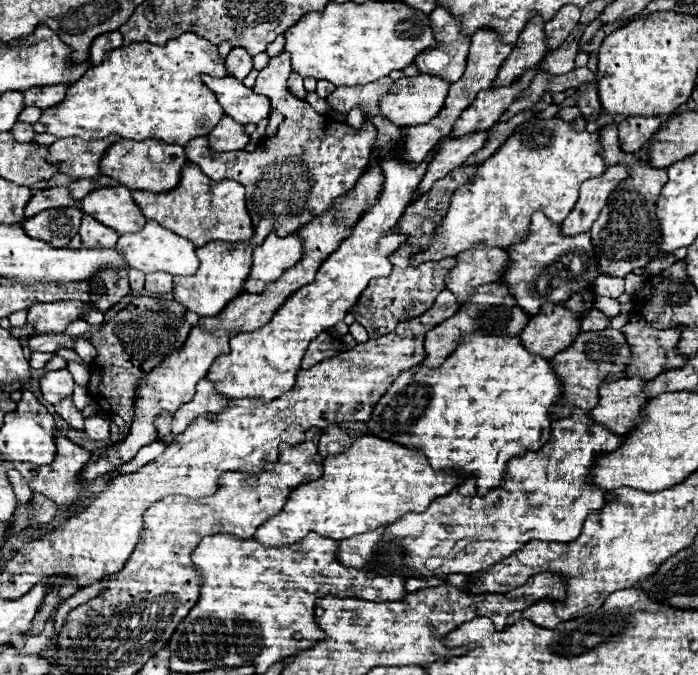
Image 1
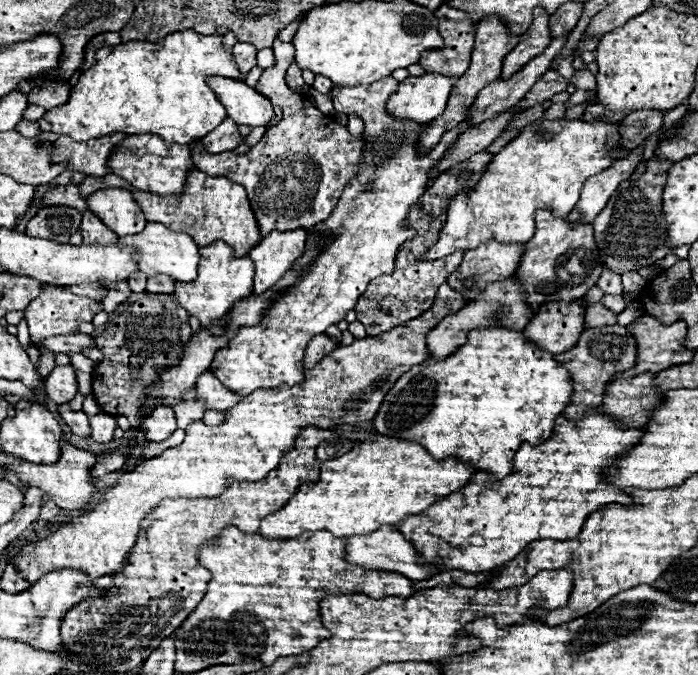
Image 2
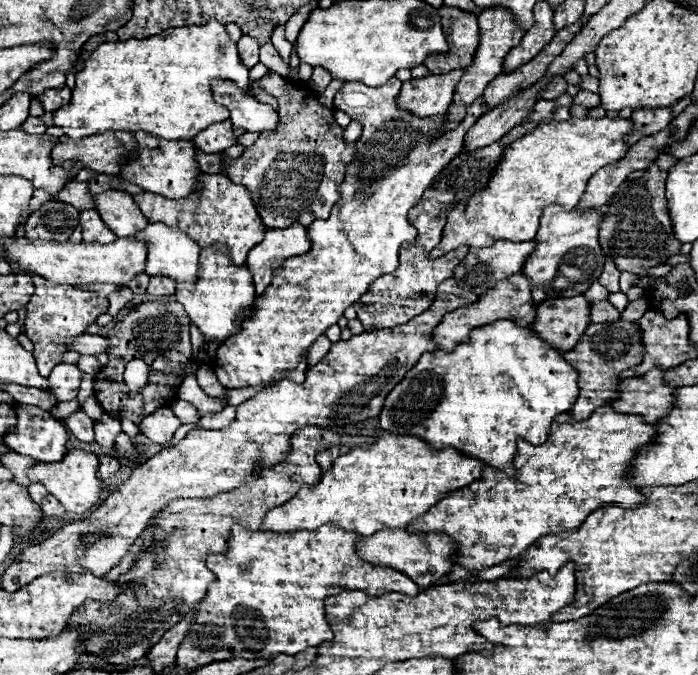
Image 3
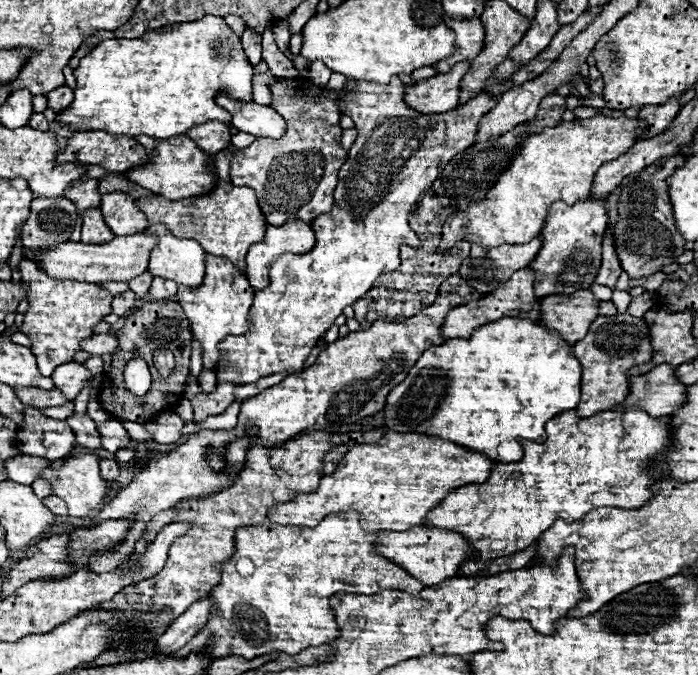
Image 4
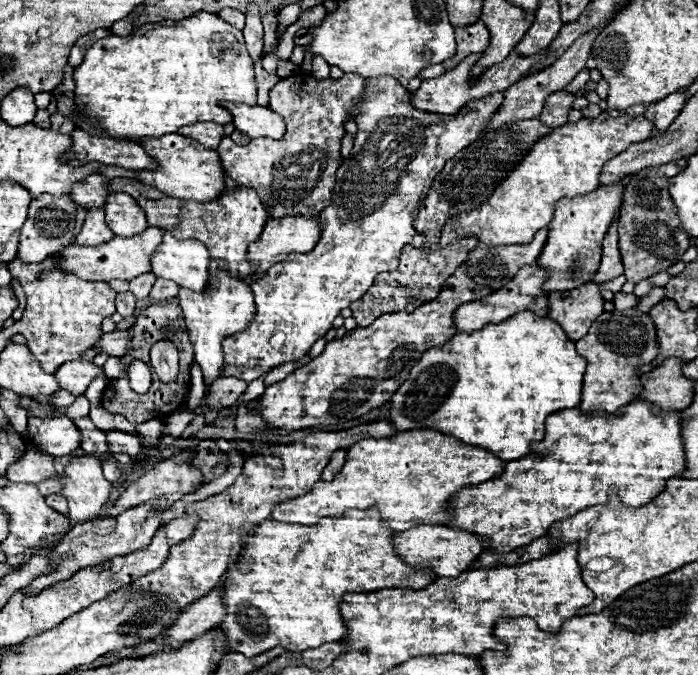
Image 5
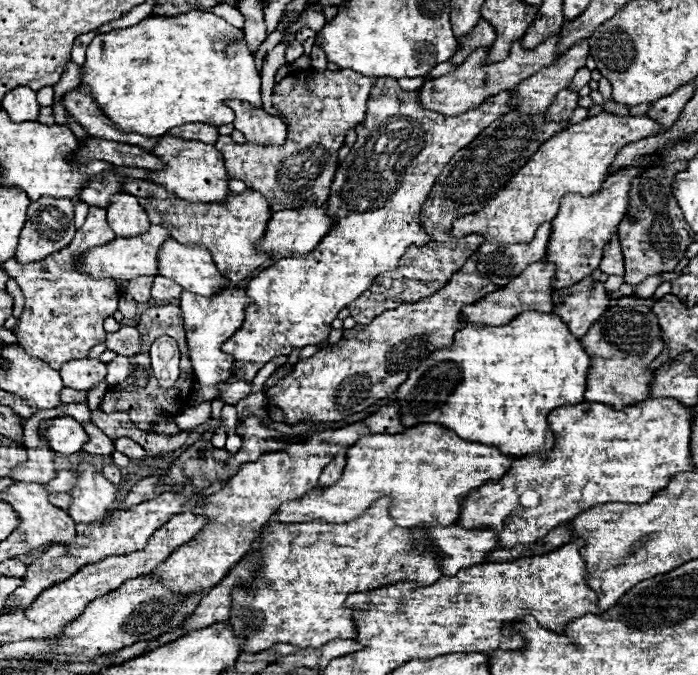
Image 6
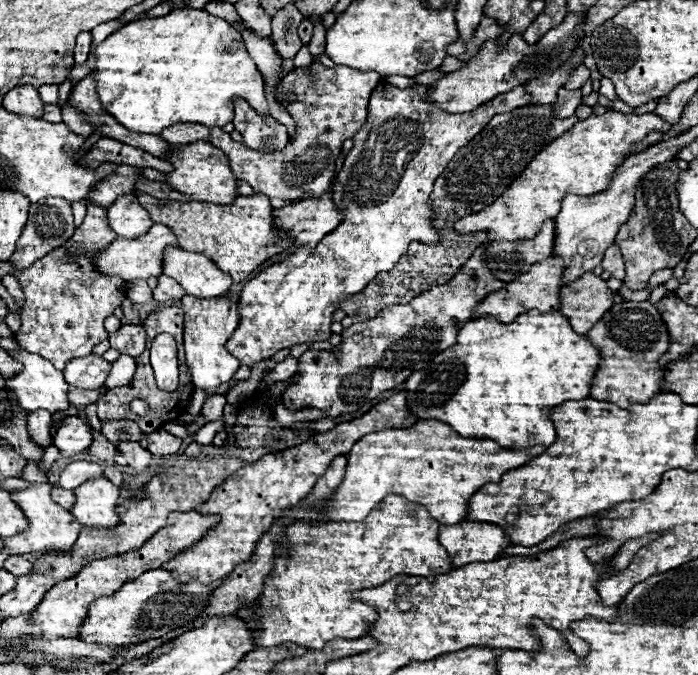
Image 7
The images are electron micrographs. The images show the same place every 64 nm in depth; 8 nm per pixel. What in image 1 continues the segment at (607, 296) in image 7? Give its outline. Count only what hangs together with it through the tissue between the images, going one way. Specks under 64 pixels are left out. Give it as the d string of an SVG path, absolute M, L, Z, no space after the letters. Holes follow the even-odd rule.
M542 304L540 312L530 318L518 336L530 354L552 358L570 346L578 332L580 318L574 312L562 308L562 304Z

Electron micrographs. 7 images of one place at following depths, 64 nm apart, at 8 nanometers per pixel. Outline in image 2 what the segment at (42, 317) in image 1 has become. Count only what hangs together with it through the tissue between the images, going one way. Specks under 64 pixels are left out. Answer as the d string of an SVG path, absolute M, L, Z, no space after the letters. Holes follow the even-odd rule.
M44 286L42 294L30 302L30 306L24 310L26 314L26 322L30 328L30 340L32 342L42 342L48 336L58 336L58 334L74 334L76 326L82 322L90 322L92 316L96 312L100 312L102 306L98 304L98 300L92 298L76 298L74 294L66 292L60 286Z

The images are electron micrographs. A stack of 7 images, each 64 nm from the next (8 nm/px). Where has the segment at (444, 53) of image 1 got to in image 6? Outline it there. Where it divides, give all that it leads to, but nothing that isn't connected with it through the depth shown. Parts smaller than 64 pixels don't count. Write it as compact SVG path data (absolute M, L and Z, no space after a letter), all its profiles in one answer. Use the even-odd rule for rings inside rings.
M480 20L480 22L472 28L472 32L470 32L468 36L458 38L460 48L458 48L458 52L450 58L450 64L454 64L454 66L462 64L462 62L466 60L466 56L470 56L476 48L488 48L494 40L496 40L494 28L492 28L486 20Z

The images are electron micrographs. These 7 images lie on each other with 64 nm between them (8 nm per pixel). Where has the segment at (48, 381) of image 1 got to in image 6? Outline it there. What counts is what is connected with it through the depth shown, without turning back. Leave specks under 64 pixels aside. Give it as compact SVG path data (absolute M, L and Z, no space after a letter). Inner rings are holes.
M88 358L70 360L70 364L64 364L58 372L66 388L86 392L94 384L98 384L102 378L106 378L106 364L98 360L88 360Z

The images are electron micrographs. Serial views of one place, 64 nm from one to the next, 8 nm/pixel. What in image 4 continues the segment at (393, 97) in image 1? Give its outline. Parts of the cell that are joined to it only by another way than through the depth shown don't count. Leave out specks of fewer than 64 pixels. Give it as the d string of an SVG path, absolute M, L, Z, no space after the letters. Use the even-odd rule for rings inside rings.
M462 62L456 64L448 74L432 76L430 80L420 80L406 86L404 102L422 114L442 114L454 110L458 106L460 80L468 66L470 62Z

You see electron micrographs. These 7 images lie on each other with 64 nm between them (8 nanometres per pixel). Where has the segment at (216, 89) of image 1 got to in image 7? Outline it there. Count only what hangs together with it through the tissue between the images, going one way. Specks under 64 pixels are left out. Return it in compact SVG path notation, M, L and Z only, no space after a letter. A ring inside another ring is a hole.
M234 100L234 112L236 118L232 123L236 130L244 136L244 144L248 148L260 150L260 152L272 152L282 150L288 142L286 126L274 120L272 116L258 116L250 104L244 100Z

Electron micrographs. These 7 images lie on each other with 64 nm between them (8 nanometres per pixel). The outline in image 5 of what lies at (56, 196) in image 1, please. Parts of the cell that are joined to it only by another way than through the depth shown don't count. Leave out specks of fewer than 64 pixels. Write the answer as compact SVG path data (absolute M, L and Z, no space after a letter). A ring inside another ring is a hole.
M90 174L86 176L84 180L76 182L72 192L70 192L70 198L80 206L80 208L102 208L104 202L106 202L106 196L110 194L106 190L106 184L108 184L108 178L100 176L100 174Z

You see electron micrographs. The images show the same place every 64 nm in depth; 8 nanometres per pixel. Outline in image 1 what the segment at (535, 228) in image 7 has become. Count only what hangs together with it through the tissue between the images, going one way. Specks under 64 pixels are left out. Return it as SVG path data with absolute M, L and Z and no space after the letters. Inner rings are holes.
M552 118L552 120L530 120L520 124L514 134L482 164L476 168L474 180L460 186L450 202L448 212L442 216L442 222L438 224L430 246L424 252L418 252L412 256L410 264L414 268L418 268L424 262L438 262L444 260L448 256L456 256L458 252L476 248L480 244L484 246L508 246L512 242L522 240L522 236L528 230L530 224L530 216L534 212L544 212L550 222L560 224L570 210L576 206L578 200L578 190L580 184L590 180L590 178L598 178L602 176L602 172L606 170L602 158L598 156L598 152L602 150L600 142L598 142L598 132L576 132L572 128L570 122L564 122L560 118Z

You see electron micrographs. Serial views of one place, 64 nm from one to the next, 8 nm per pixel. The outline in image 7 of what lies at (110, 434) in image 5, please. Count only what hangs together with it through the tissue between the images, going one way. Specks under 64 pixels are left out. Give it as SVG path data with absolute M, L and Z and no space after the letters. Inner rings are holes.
M120 442L118 452L124 454L124 458L128 460L128 466L138 468L138 470L146 468L150 464L150 458L152 458L152 454L148 450L144 450L138 442Z

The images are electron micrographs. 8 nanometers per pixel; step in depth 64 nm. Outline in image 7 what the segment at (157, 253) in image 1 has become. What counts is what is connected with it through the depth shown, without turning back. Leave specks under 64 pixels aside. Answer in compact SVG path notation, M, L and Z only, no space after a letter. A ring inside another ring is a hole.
M180 246L164 250L162 274L174 278L188 294L198 298L222 296L230 290L232 280L208 256L186 252Z

